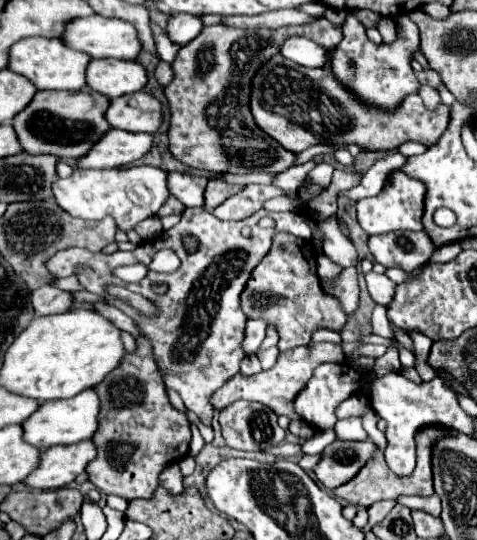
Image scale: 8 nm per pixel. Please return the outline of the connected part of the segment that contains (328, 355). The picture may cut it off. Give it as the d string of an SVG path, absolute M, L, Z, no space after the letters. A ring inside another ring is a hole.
M318 342L312 346L300 346L288 352L282 352L278 362L274 364L274 368L270 370L262 370L254 376L244 376L244 374L236 374L234 378L230 378L220 390L214 392L214 398L210 398L210 404L216 410L222 410L224 406L232 404L234 400L248 400L248 402L260 402L268 408L272 408L276 414L284 414L290 420L302 420L298 418L298 414L294 414L294 394L298 394L298 390L302 390L302 386L306 386L306 380L310 378L310 374L318 368L318 364L324 362L334 362L334 364L344 364L346 356L340 348L340 344L332 344L332 342Z

